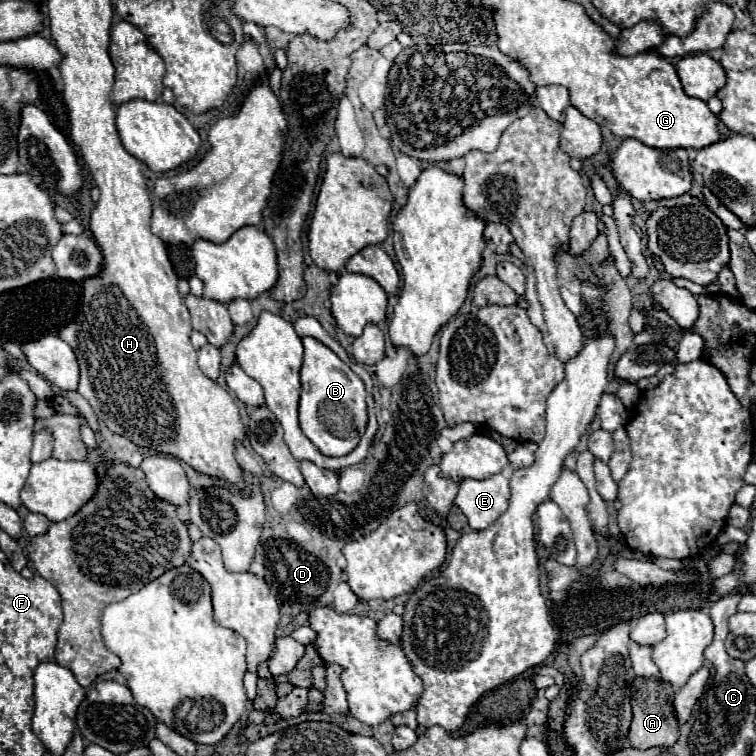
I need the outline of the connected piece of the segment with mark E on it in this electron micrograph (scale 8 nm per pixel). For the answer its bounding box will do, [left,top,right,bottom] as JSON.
[456,474,510,532]

